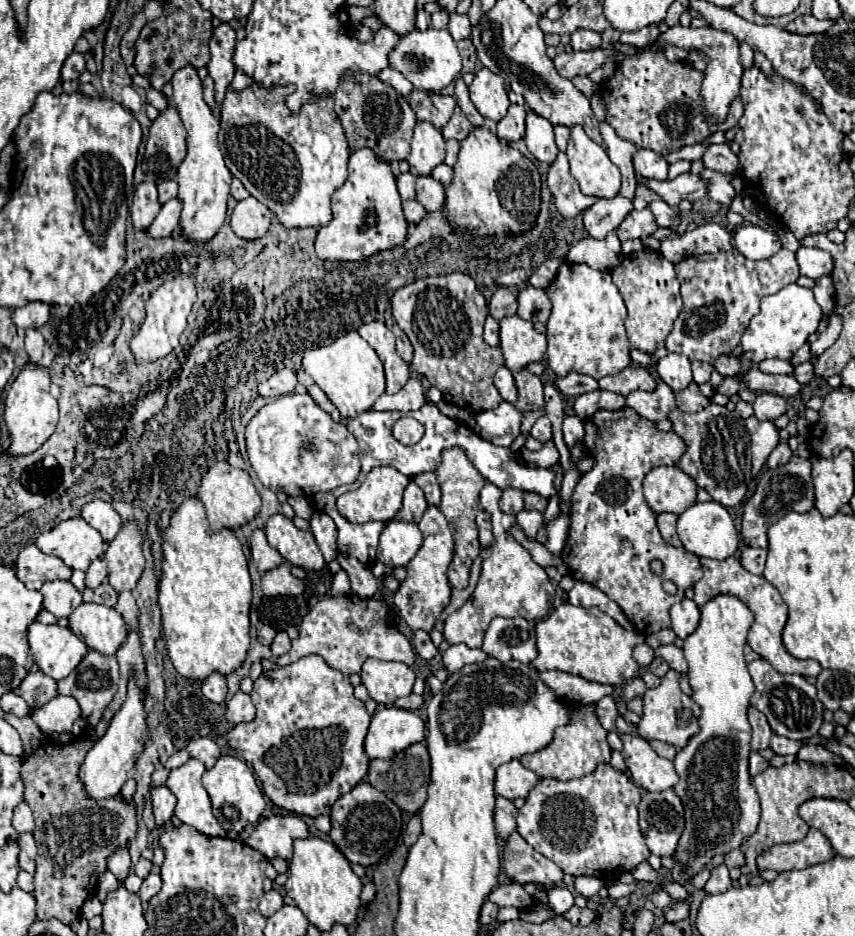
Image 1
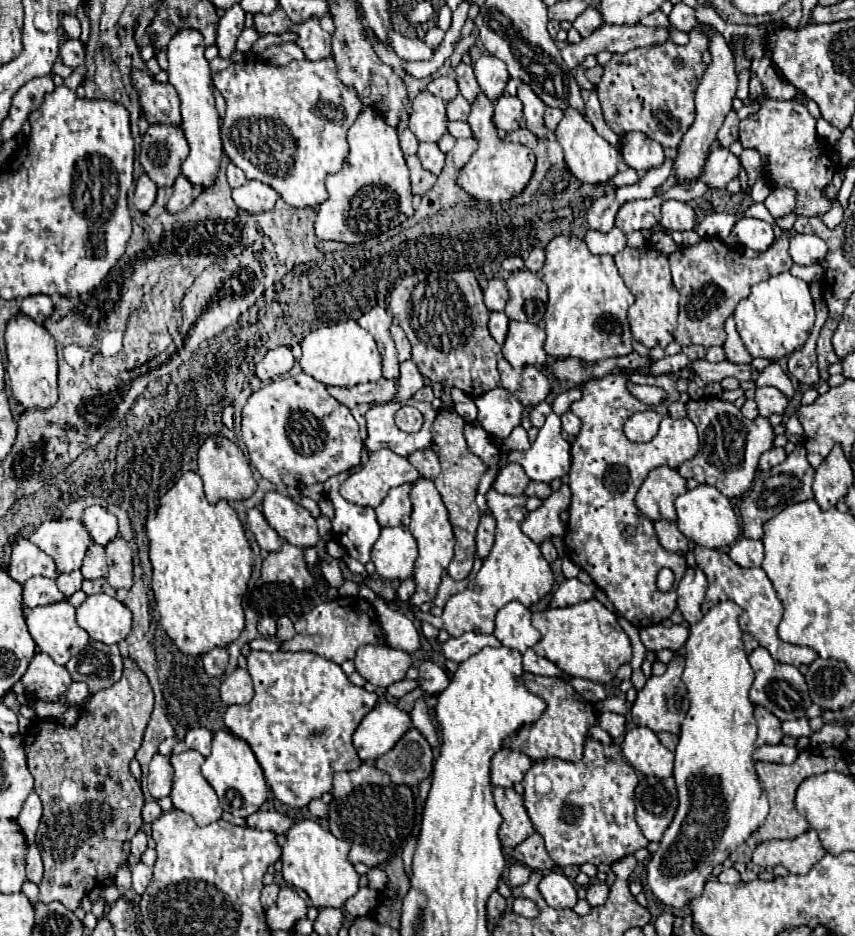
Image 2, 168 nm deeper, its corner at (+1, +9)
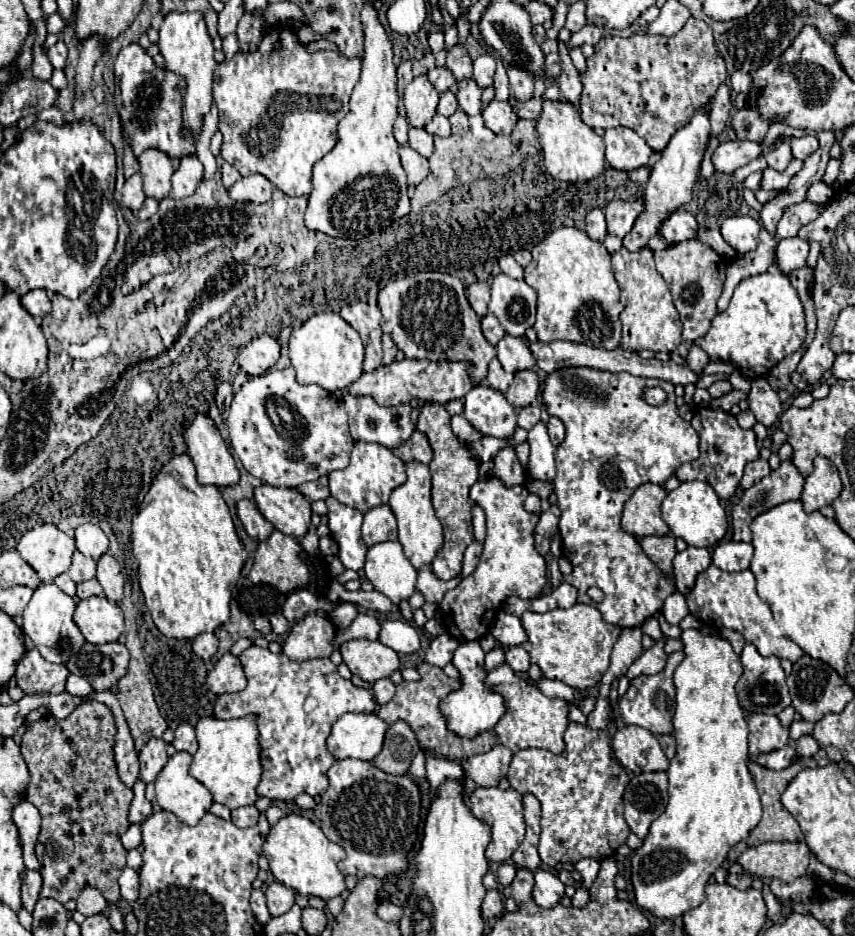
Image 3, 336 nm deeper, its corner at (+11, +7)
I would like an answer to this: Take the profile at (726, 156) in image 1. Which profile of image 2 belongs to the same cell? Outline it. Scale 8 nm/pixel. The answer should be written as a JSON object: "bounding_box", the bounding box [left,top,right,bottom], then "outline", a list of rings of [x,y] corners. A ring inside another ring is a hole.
{"bounding_box":[718,111,740,149],"outline":[[[730,111],[726,115],[726,119],[724,119],[724,125],[718,131],[718,143],[720,143],[720,147],[728,149],[734,141],[738,141],[738,123],[740,123],[740,119],[738,119],[736,111]]]}

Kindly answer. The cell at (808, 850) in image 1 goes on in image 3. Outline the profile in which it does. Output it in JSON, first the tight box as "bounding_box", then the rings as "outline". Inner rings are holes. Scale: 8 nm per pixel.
{"bounding_box":[738,843,810,883],"outline":[[[762,843],[758,847],[748,847],[738,863],[750,875],[760,879],[780,879],[792,883],[806,875],[810,861],[810,849],[806,843]]]}

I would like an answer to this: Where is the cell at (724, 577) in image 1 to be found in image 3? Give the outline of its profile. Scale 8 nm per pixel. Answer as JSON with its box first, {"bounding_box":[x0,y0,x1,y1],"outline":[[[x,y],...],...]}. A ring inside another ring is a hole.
{"bounding_box":[686,565,804,663],"outline":[[[710,565],[704,573],[700,573],[696,577],[696,583],[692,587],[694,591],[690,591],[686,595],[690,613],[694,617],[698,617],[698,621],[702,621],[704,625],[716,625],[716,627],[728,627],[734,629],[738,633],[744,635],[744,639],[748,643],[754,643],[758,647],[758,651],[768,657],[768,655],[776,655],[776,657],[784,657],[790,659],[792,663],[798,661],[804,651],[788,637],[774,637],[772,635],[772,611],[770,607],[756,595],[756,585],[754,585],[754,575],[750,569],[740,571],[740,573],[726,573],[722,569],[718,569],[716,565]],[[692,595],[694,595],[694,603],[692,603]]]}

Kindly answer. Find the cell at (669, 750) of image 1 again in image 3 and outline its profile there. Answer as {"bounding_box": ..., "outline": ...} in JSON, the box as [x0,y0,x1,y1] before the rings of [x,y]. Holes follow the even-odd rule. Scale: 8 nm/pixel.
{"bounding_box":[658,735,676,759],"outline":[[[658,735],[658,741],[660,741],[660,747],[666,753],[666,757],[672,759],[674,753],[676,753],[676,739],[674,739],[674,735]]]}

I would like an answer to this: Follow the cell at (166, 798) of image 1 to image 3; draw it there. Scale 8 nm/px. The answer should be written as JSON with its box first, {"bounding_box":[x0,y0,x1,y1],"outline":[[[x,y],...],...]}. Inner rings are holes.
{"bounding_box":[138,737,168,783],"outline":[[[152,737],[152,741],[148,741],[144,745],[144,749],[138,753],[140,757],[140,777],[150,783],[156,779],[158,771],[166,765],[168,755],[166,755],[166,743],[160,737]]]}

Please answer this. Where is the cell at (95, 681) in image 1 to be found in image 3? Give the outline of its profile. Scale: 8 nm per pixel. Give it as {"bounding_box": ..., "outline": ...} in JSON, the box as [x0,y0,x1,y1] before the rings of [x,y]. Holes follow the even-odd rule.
{"bounding_box":[68,643,130,691],"outline":[[[84,643],[80,653],[68,661],[68,669],[74,675],[86,677],[96,691],[106,691],[116,685],[128,671],[130,653],[122,643],[92,645]]]}

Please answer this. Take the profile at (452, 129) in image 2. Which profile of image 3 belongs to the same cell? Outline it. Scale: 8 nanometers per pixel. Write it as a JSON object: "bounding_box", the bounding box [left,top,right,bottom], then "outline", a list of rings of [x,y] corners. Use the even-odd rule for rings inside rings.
{"bounding_box":[450,109,470,135],"outline":[[[458,109],[458,111],[450,117],[450,123],[452,123],[452,133],[454,133],[454,135],[464,135],[464,133],[468,133],[468,129],[470,129],[470,125],[468,125],[468,115],[466,115],[462,109]]]}

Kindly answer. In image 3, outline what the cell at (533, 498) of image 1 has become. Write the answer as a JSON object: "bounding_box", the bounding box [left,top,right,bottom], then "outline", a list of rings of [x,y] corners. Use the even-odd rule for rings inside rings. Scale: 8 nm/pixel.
{"bounding_box":[526,479,552,499],"outline":[[[534,479],[534,481],[530,481],[530,483],[526,485],[526,489],[528,489],[530,493],[546,499],[546,497],[552,493],[552,483],[548,483],[548,481],[536,481],[536,479]]]}

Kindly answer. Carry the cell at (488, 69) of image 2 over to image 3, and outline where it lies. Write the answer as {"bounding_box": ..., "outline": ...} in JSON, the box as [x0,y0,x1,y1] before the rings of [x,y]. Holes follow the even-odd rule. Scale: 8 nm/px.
{"bounding_box":[474,53,496,89],"outline":[[[488,53],[474,59],[474,81],[484,89],[494,83],[494,71],[496,71],[496,59]]]}

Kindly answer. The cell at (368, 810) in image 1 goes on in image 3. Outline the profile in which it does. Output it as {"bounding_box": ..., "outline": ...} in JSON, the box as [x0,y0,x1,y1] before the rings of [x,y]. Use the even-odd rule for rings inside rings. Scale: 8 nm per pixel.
{"bounding_box":[316,759,420,879],"outline":[[[342,759],[336,761],[328,771],[330,787],[322,795],[320,805],[316,807],[316,817],[320,819],[320,827],[330,841],[336,841],[344,847],[346,859],[340,861],[340,871],[344,875],[354,875],[358,879],[372,875],[376,879],[400,879],[408,869],[408,853],[418,841],[420,829],[420,787],[410,775],[390,775],[382,769],[376,769],[370,761],[358,759]]]}

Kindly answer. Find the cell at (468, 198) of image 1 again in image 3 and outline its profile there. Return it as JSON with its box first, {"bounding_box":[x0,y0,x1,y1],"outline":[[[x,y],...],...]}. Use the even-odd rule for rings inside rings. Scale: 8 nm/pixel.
{"bounding_box":[456,79,482,115],"outline":[[[468,79],[468,81],[458,81],[458,93],[456,93],[456,99],[460,103],[460,109],[468,115],[476,115],[480,113],[480,95],[482,95],[482,89],[476,85],[474,79]]]}

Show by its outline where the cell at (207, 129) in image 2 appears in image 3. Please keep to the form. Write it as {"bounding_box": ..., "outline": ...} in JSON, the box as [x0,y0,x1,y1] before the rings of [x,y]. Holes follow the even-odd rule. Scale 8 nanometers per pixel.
{"bounding_box":[158,13,216,135],"outline":[[[168,13],[168,15],[164,15],[158,47],[166,59],[166,69],[170,69],[186,79],[184,125],[188,129],[192,129],[194,135],[198,135],[202,129],[204,113],[212,105],[212,75],[216,69],[214,45],[208,35],[204,17],[200,17],[200,13]]]}

